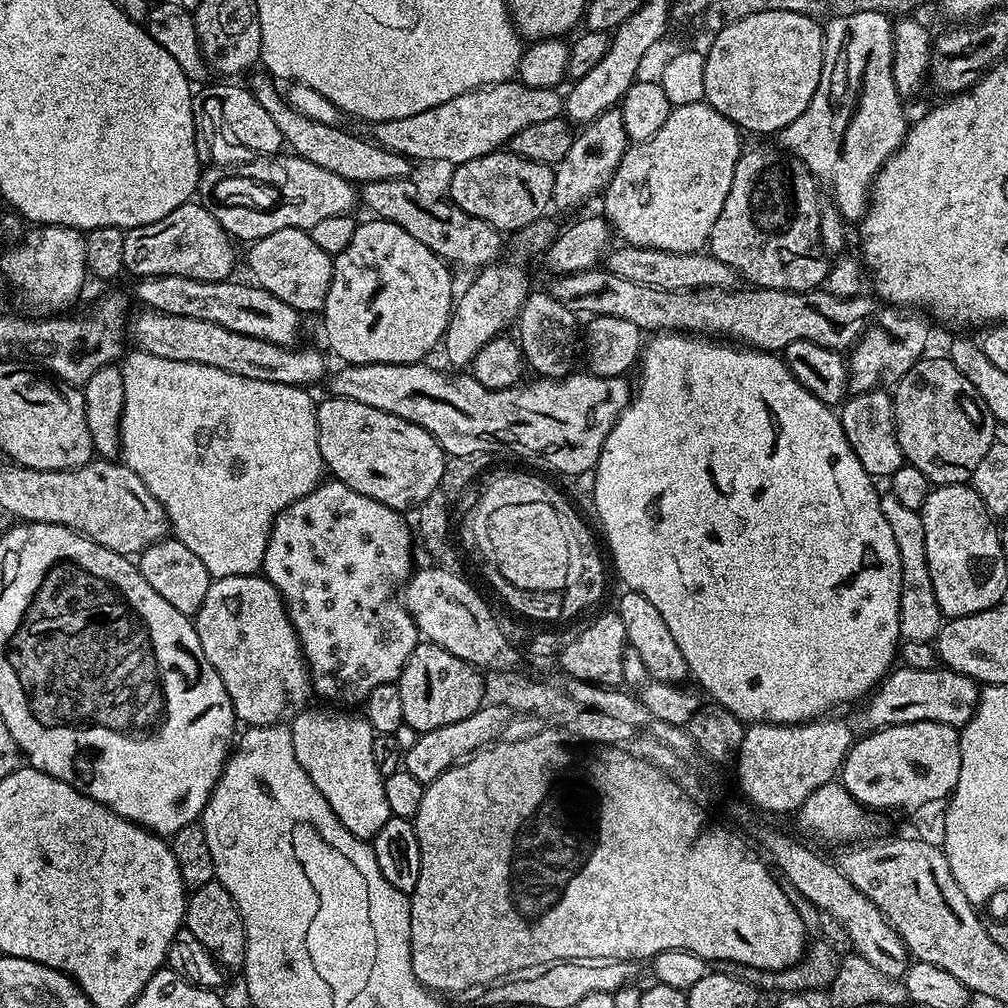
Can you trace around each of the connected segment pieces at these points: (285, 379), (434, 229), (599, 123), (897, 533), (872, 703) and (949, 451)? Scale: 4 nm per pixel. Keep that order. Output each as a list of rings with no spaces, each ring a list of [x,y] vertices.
[[[140,310],[126,324],[126,336],[133,340],[135,347],[146,354],[154,354],[158,358],[170,358],[174,362],[198,362],[202,366],[215,366],[218,370],[226,370],[230,374],[238,374],[242,378],[254,378],[258,382],[274,382],[275,384],[295,384],[309,386],[325,379],[324,356],[316,348],[300,348],[301,346],[278,346],[274,342],[266,342],[262,338],[250,338],[250,334],[238,334],[234,330],[226,330],[226,326],[218,326],[218,322],[206,322],[202,318],[182,318],[174,314],[162,314],[151,310]]]
[[[412,178],[365,184],[362,188],[363,202],[373,217],[402,226],[406,234],[418,238],[422,246],[452,266],[461,264],[464,268],[479,270],[485,264],[493,263],[497,259],[496,251],[506,244],[499,228],[490,226],[490,222],[482,222],[482,218],[474,218],[474,214],[466,214],[466,210],[453,204],[451,199],[428,200],[428,197],[421,196]]]
[[[614,107],[604,111],[598,118],[585,125],[574,137],[560,163],[555,165],[553,205],[560,208],[574,208],[581,204],[582,200],[599,195],[607,188],[618,166],[630,146],[626,134],[625,122],[622,120],[620,108]]]
[[[891,494],[881,495],[882,514],[894,533],[894,543],[898,546],[898,558],[902,558],[902,594],[898,610],[898,626],[904,640],[910,642],[932,642],[940,633],[940,625],[946,617],[940,613],[938,598],[934,598],[934,582],[930,582],[930,570],[926,566],[926,530],[922,530],[922,518],[919,512],[910,510]]]
[[[896,666],[867,697],[863,705],[864,720],[872,730],[887,728],[889,724],[913,724],[927,720],[937,720],[939,724],[959,730],[970,722],[981,691],[977,681],[953,672],[951,668],[940,666],[930,670],[914,670]]]
[[[928,354],[914,366],[910,366],[904,377],[896,381],[891,397],[896,437],[898,444],[902,446],[905,461],[922,470],[929,485],[968,484],[978,462],[982,462],[982,457],[986,455],[986,450],[990,450],[990,446],[998,440],[998,422],[990,414],[990,410],[986,410],[986,402],[982,402],[982,394],[974,390],[974,382],[967,380],[966,374],[962,374],[962,370],[958,370],[956,363],[949,360],[947,355]]]

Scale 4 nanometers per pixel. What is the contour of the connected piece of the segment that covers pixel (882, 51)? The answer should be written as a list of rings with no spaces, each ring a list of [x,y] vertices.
[[[863,12],[862,14],[850,14],[849,16],[831,17],[823,25],[824,30],[824,61],[822,62],[822,74],[818,82],[818,90],[814,90],[814,98],[810,98],[810,106],[806,106],[806,110],[802,110],[802,114],[798,114],[798,118],[794,118],[794,122],[790,122],[790,126],[783,128],[781,132],[775,133],[774,140],[783,151],[790,152],[797,156],[806,167],[812,171],[812,175],[817,181],[824,182],[828,180],[828,184],[832,187],[831,203],[840,211],[840,215],[848,222],[859,222],[864,219],[864,213],[868,210],[870,203],[870,193],[872,183],[876,181],[876,175],[880,172],[880,168],[890,157],[898,151],[900,143],[904,141],[904,135],[910,127],[910,120],[904,117],[904,108],[900,91],[894,86],[894,74],[892,73],[892,26],[893,21],[885,16],[883,12]]]

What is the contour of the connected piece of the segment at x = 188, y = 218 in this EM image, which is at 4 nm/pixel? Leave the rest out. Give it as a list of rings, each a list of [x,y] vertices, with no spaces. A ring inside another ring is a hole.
[[[189,202],[183,204],[182,206],[178,206],[178,210],[170,210],[170,214],[166,214],[166,218],[158,218],[158,222],[150,222],[146,226],[138,226],[137,228],[129,228],[124,233],[124,245],[122,246],[122,254],[124,255],[124,267],[130,273],[133,272],[133,277],[143,278],[145,276],[169,276],[170,274],[178,274],[182,278],[194,278],[195,280],[205,280],[206,282],[214,282],[215,280],[227,280],[229,277],[233,275],[232,273],[232,247],[234,247],[233,241],[230,239],[228,233],[222,230],[222,226],[218,226],[218,218],[214,213],[212,213],[211,207],[205,206],[204,208],[200,204],[196,204],[197,202]]]

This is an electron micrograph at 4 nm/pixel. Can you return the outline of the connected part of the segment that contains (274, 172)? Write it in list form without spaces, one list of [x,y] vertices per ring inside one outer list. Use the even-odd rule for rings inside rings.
[[[282,152],[274,156],[260,156],[258,162],[251,164],[250,170],[260,175],[272,176],[286,190],[289,202],[285,207],[268,213],[268,220],[276,224],[277,230],[302,229],[309,231],[325,218],[349,215],[358,202],[355,185],[346,179],[324,170],[312,162],[292,152]],[[298,201],[298,204],[296,204]]]

